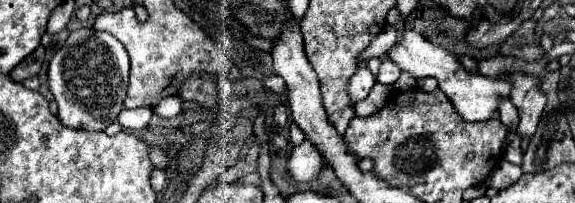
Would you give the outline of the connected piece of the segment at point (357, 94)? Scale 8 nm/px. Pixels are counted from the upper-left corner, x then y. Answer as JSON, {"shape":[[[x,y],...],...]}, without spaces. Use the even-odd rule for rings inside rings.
{"shape":[[[361,66],[361,68],[351,76],[351,80],[349,80],[349,84],[347,84],[349,98],[351,98],[353,102],[359,102],[359,100],[367,98],[369,90],[373,88],[373,84],[375,84],[375,76],[369,72],[367,66]]]}

